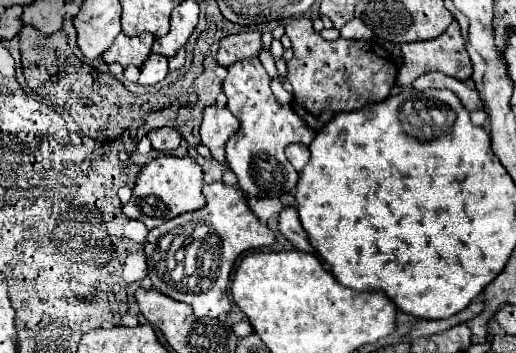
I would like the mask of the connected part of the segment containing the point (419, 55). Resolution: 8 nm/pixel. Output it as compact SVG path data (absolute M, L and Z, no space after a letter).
M452 21L450 27L438 39L402 43L400 49L402 49L402 55L404 55L404 65L402 65L400 73L398 73L398 83L400 85L412 85L416 77L420 77L422 73L430 73L430 71L440 71L440 73L456 77L460 81L472 77L472 63L470 63L470 57L466 53L464 39L460 35L458 21Z

